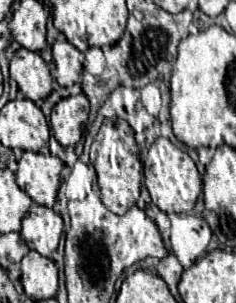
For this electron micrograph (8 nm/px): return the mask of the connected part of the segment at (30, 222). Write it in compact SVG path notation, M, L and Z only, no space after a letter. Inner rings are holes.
M32 205L22 221L20 233L32 251L40 253L42 257L50 257L56 251L62 235L62 217L52 209Z

